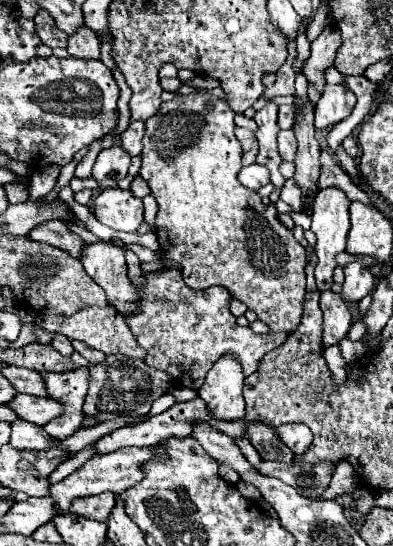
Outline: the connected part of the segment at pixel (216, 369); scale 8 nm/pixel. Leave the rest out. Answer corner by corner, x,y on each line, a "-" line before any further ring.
226,354
206,374
206,382
198,390
198,396
206,402
208,412
214,418
226,422
240,422
240,418
244,418
246,414
242,388
244,374
240,362

